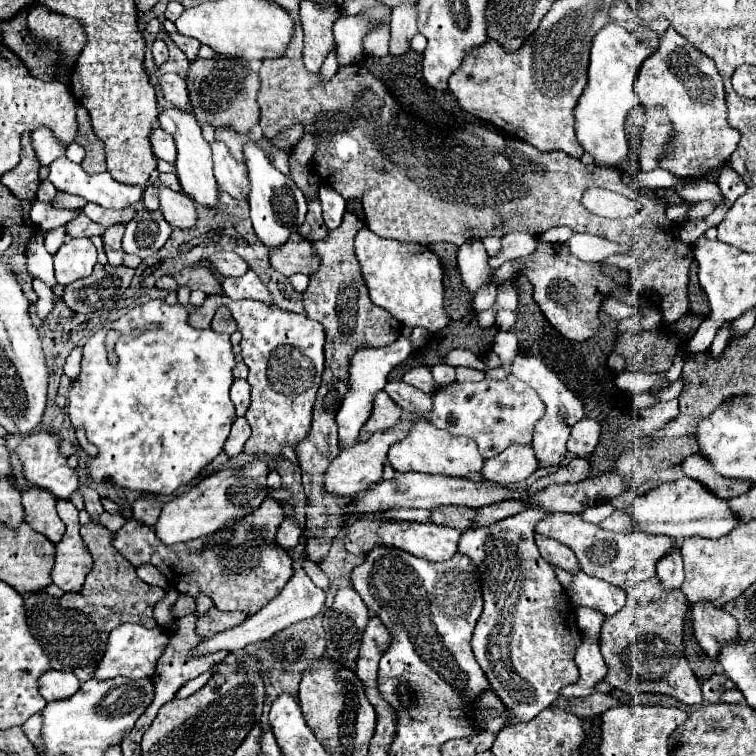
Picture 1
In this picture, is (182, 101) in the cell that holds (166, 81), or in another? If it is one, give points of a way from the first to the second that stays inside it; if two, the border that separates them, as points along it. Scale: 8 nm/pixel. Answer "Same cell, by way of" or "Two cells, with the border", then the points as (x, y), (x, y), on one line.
Same cell, by way of (178, 85)

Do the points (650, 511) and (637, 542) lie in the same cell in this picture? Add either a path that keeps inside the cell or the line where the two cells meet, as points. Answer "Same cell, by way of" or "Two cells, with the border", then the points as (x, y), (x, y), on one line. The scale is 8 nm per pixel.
Two cells, with the border (631, 532), (660, 534), (661, 536), (668, 536), (674, 538), (679, 542)

